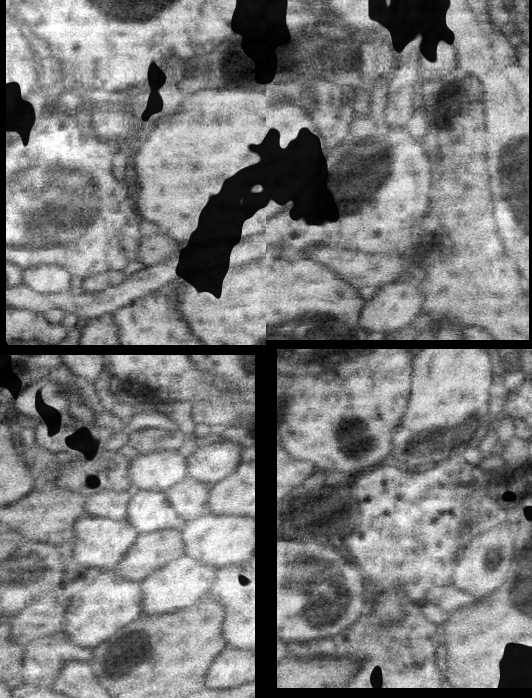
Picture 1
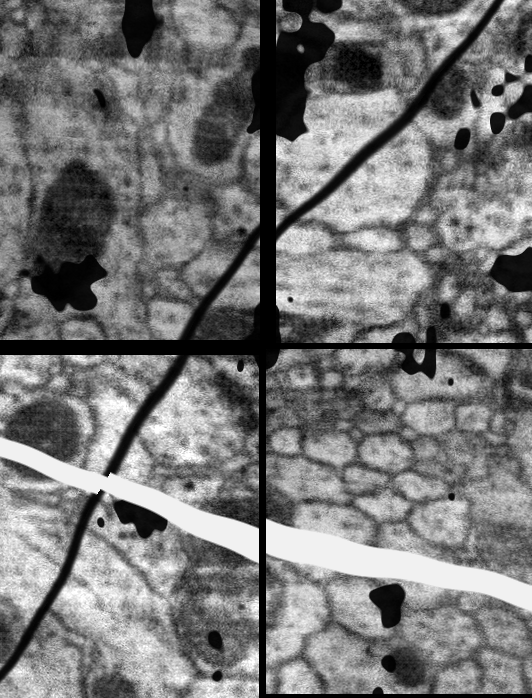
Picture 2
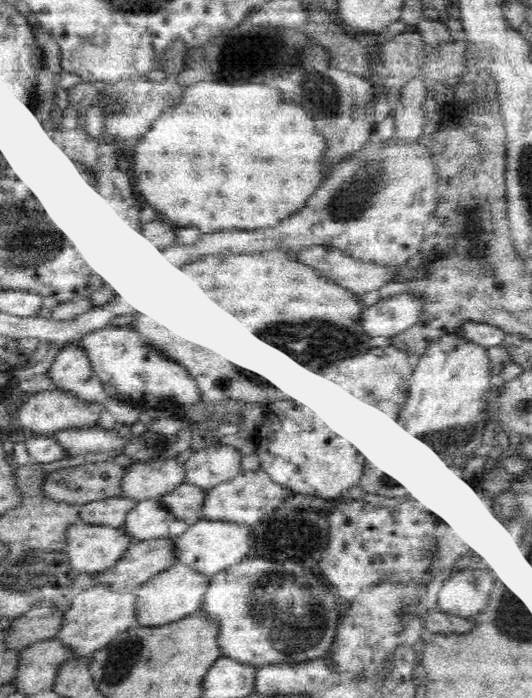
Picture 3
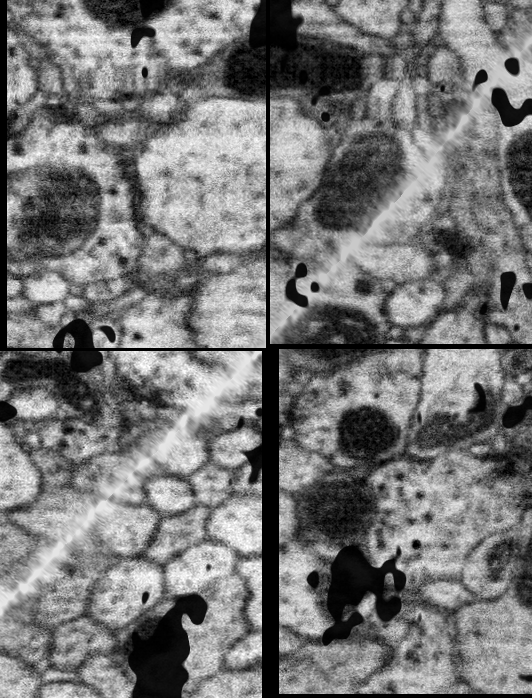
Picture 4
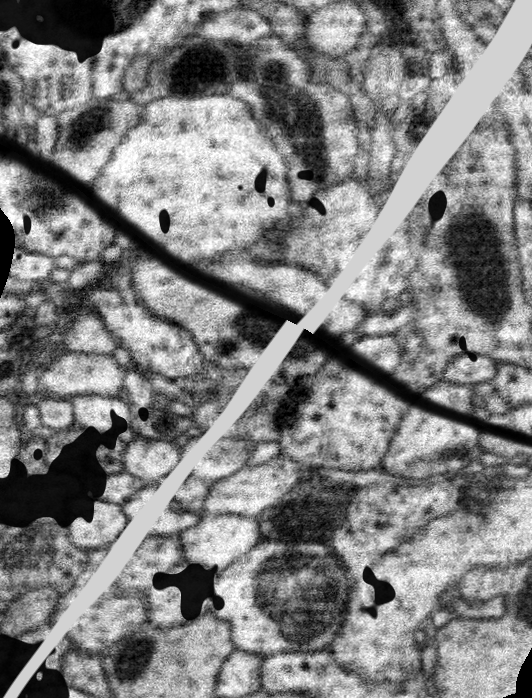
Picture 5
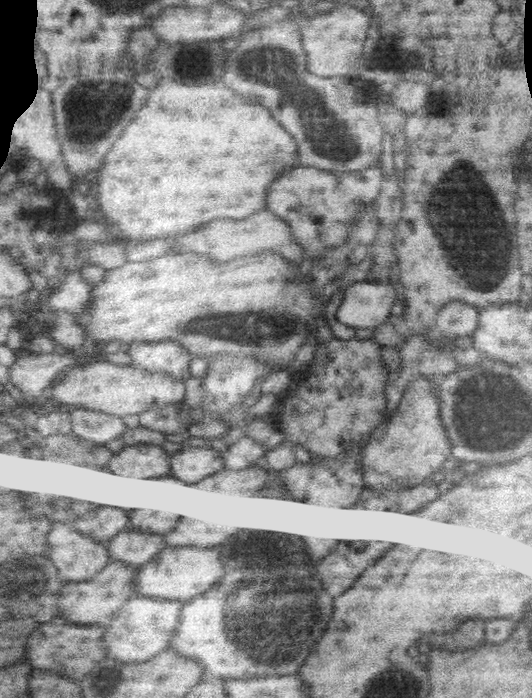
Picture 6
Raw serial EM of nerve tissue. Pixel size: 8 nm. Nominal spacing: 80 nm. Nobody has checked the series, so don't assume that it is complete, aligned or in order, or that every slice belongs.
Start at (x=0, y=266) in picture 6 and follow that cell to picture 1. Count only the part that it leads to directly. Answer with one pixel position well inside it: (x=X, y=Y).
(x=51, y=279)

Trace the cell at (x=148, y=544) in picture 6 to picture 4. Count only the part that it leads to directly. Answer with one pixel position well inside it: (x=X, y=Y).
(x=173, y=495)

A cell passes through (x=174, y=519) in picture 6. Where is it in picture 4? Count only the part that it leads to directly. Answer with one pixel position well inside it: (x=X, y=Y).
(x=213, y=485)

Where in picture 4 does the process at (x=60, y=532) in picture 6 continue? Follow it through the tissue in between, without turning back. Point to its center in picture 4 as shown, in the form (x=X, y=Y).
(x=130, y=531)

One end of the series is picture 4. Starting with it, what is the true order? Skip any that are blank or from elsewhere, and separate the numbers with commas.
4, 1, 3, 5, 2, 6

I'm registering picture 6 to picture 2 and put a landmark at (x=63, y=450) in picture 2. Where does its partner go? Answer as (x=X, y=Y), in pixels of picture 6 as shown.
(x=477, y=430)

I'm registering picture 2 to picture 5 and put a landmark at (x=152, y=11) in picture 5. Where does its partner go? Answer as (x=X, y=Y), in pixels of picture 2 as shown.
(x=387, y=2)

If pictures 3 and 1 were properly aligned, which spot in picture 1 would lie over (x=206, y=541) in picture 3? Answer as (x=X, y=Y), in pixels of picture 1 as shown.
(x=201, y=538)

